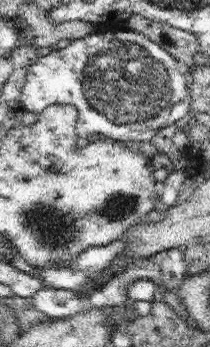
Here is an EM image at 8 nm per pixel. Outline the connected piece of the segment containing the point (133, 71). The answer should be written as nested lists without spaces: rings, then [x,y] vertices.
[[[101,28],[83,39],[72,41],[65,48],[38,58],[35,64],[28,67],[20,99],[26,111],[38,114],[49,105],[75,105],[78,109],[75,131],[80,145],[84,145],[86,139],[95,133],[120,142],[138,144],[149,141],[159,129],[187,115],[192,102],[186,75],[179,61],[171,57],[165,48],[136,31],[122,29],[113,33],[104,32]]]

